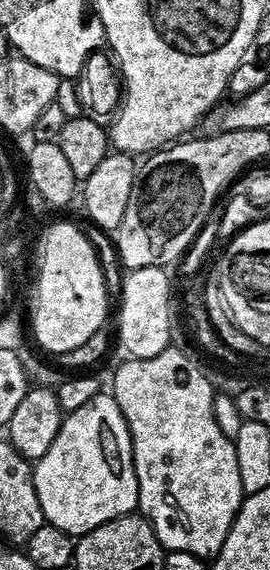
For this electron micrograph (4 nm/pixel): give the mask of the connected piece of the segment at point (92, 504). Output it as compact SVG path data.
M99 393L62 417L51 448L36 459L33 479L46 523L74 536L138 509L129 426L112 393Z

